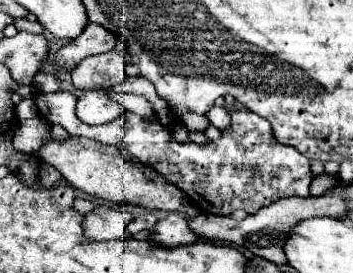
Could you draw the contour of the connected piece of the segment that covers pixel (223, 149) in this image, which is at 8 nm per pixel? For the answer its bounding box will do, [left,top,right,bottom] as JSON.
[34,92,310,216]

